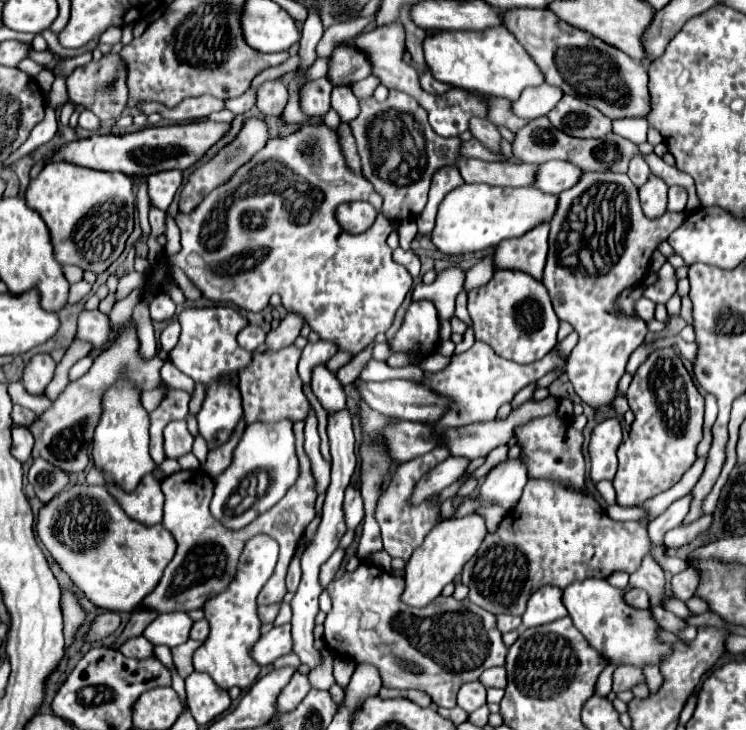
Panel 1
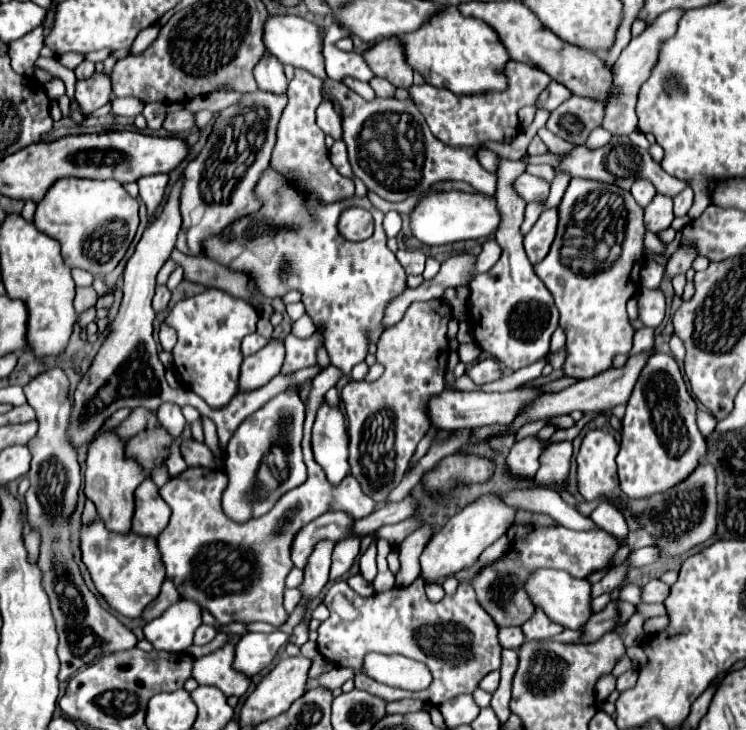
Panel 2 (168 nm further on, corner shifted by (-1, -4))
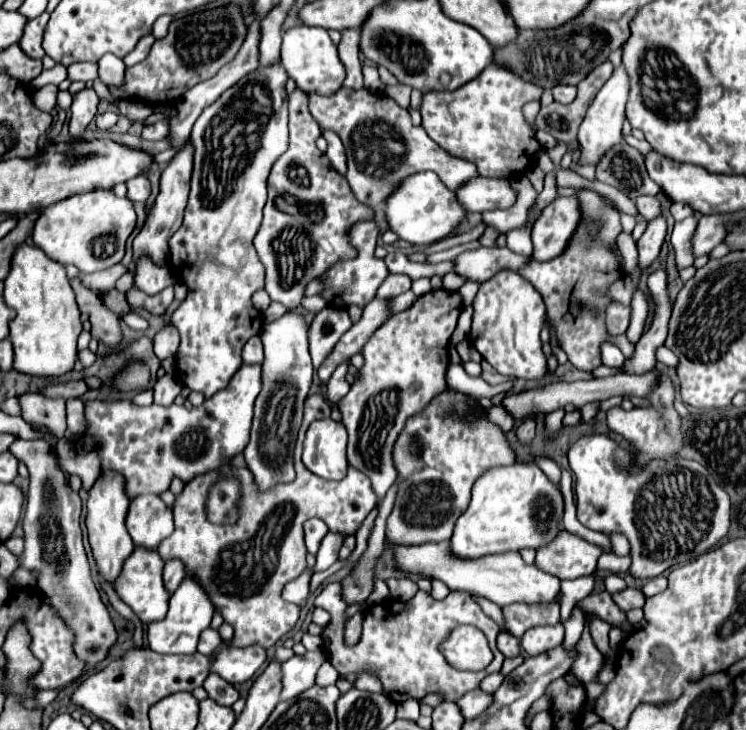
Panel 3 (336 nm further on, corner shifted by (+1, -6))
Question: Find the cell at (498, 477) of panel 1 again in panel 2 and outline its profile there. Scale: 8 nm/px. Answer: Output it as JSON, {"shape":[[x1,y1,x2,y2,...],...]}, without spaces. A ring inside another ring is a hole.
{"shape":[[534,436,524,438,522,442,516,442,510,448,510,454,506,458,506,470,514,478,526,478,532,480,534,474,540,468,540,452,542,452,542,442,536,440]]}

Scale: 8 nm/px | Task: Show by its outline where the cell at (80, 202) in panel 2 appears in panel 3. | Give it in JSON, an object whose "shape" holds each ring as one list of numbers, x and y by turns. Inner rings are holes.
{"shape":[[94,190,94,192,70,196,70,198,58,202,54,206,44,208,42,216,36,220,32,240,44,250,44,254,48,258,60,262,62,266,72,264,82,274,92,274,92,272,110,268,110,266,118,264,124,258,126,240,132,234,134,226,136,226,136,212,134,212,134,206,128,198,118,198,118,196,114,196,112,190]]}

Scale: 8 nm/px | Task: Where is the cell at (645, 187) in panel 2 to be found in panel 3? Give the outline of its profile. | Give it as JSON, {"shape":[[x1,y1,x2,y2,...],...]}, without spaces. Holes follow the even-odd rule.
{"shape":[[640,196,640,198,636,198,636,208,638,208,638,212,642,214,642,218,646,222,650,222,650,220,654,220,654,218,658,218,662,214,660,202,658,202,656,196]]}

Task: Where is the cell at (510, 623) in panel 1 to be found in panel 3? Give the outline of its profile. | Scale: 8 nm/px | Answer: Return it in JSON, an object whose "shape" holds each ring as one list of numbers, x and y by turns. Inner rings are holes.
{"shape":[[500,632,498,634,498,650,506,656,506,658,516,658,520,654,520,640,514,638,508,632]]}

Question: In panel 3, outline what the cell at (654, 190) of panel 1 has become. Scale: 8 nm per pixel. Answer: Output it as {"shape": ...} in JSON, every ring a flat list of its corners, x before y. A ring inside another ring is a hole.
{"shape":[[664,216,648,222,644,236,638,240,638,268,646,270,660,254,660,248,666,238,666,220]]}

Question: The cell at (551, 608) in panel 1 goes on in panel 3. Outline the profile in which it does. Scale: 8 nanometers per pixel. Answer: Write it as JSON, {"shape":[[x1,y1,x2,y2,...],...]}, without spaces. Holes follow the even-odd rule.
{"shape":[[556,624,556,626,538,626,528,630,522,636,522,648,530,654,530,656,538,656,546,650,552,650,554,646,560,646,564,640,564,626]]}

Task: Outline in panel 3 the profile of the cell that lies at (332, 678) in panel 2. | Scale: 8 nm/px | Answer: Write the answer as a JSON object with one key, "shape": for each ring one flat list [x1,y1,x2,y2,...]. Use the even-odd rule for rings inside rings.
{"shape":[[368,672,358,674,358,680,354,686,358,690,368,690,368,692,380,692,382,690,382,684,378,682,378,678,374,674,368,674]]}

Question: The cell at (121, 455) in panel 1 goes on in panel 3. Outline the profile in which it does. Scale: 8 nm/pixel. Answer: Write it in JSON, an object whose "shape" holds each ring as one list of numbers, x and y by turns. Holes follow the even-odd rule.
{"shape":[[100,474,100,478,96,480,96,484,92,486,92,490,88,492,88,516,86,516,86,528,88,528,88,538,90,538,90,546,92,546,92,554,96,558,98,564,98,572,100,576,114,584,118,574,122,572,122,564,124,560,134,552,134,542,126,530,124,518,128,512,128,496,124,492,124,480,120,478,120,474]]}

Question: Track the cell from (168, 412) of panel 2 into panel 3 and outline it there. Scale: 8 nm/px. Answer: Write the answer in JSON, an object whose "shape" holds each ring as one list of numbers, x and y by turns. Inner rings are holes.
{"shape":[[164,374,154,384,154,402,162,404,162,406,170,406,174,402,174,398,180,394,180,390,182,390,180,380,174,374]]}

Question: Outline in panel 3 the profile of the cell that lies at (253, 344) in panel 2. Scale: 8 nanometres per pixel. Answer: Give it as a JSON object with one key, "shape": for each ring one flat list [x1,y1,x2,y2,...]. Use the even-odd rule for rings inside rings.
{"shape":[[254,336,246,342,246,346,242,350,242,358,244,358,244,364,262,364,264,350,262,350,260,336]]}

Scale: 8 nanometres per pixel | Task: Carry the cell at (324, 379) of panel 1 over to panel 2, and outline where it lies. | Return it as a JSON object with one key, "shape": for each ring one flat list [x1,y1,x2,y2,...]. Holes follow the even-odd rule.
{"shape":[[326,400,320,404,312,428,312,452,330,484,338,484,348,476,348,434,340,406,330,406]]}

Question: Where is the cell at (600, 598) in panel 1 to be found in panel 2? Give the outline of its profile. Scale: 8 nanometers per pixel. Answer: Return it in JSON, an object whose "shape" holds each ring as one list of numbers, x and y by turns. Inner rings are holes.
{"shape":[[536,570,528,584,526,584,528,594,532,596,532,602,536,606,540,606,554,622,562,624,564,628,578,628,582,630,584,624,590,620,592,612,592,584,588,580,580,580,570,576,568,572,560,572,560,570]]}

